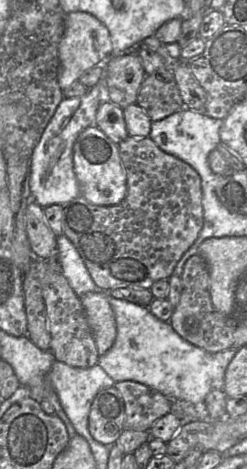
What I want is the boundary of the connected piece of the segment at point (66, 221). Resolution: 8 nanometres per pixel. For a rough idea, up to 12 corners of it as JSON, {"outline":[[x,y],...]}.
{"outline":[[149,137],[127,194],[63,206],[101,291],[168,279],[203,226],[201,178]]}

